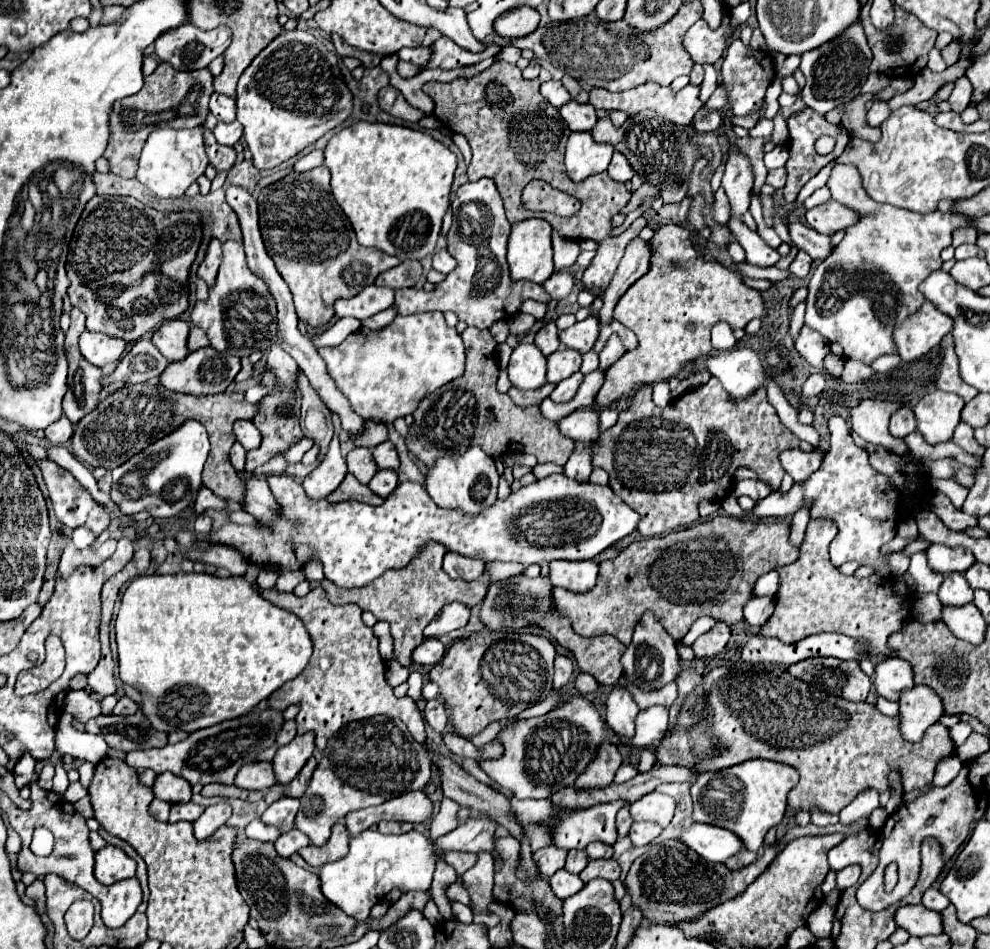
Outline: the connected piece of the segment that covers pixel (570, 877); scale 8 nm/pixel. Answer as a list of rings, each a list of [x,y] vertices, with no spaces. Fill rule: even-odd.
[[[561,869],[561,871],[557,871],[553,877],[549,877],[549,885],[551,885],[553,893],[555,893],[561,901],[565,901],[567,897],[575,895],[577,891],[581,891],[581,889],[585,887],[585,883],[579,879],[579,875],[573,875],[573,873],[565,871],[565,869]]]

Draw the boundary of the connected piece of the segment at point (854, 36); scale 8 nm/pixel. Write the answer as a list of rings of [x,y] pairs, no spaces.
[[[861,19],[851,23],[841,35],[831,39],[829,43],[807,51],[801,55],[801,71],[807,79],[807,85],[801,91],[801,99],[805,101],[807,107],[813,111],[825,115],[827,111],[839,107],[841,103],[847,103],[855,95],[859,95],[861,85],[867,81],[869,75],[869,63],[873,59],[871,47],[867,43],[867,37],[863,33]]]

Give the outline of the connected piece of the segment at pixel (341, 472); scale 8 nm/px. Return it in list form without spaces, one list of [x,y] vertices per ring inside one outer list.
[[[333,437],[325,459],[305,477],[303,489],[311,499],[325,499],[329,493],[333,493],[335,487],[339,487],[345,475],[347,475],[347,465],[339,451],[337,437]]]

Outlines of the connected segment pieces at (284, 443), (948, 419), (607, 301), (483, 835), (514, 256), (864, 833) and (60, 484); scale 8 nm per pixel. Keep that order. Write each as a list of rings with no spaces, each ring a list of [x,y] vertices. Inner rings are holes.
[[[269,369],[263,371],[261,383],[269,389],[269,395],[261,401],[263,409],[259,409],[259,417],[255,417],[253,423],[263,433],[263,441],[259,449],[253,449],[247,453],[247,465],[245,465],[247,473],[253,473],[259,465],[269,461],[271,455],[295,445],[303,435],[299,427],[299,419],[295,419],[293,415],[277,415],[279,409],[289,407],[291,395],[285,391],[281,393],[275,391],[273,373]]]
[[[931,391],[927,393],[915,407],[917,431],[929,445],[937,445],[949,441],[953,437],[953,429],[959,423],[959,415],[965,401],[955,393]]]
[[[639,237],[631,239],[631,243],[625,247],[625,255],[619,261],[615,275],[611,277],[611,283],[603,293],[603,307],[597,313],[597,319],[601,323],[609,323],[619,297],[629,289],[629,285],[633,285],[639,277],[643,277],[649,271],[649,265],[651,253],[647,241]]]
[[[469,817],[463,825],[459,825],[455,831],[443,835],[437,843],[439,849],[447,851],[469,851],[469,853],[477,853],[479,849],[483,851],[491,851],[495,860],[495,872],[499,871],[503,865],[503,860],[493,851],[493,835],[495,835],[495,821],[491,821],[489,817]]]
[[[527,219],[523,223],[511,225],[511,235],[509,235],[509,247],[507,247],[507,261],[511,269],[511,279],[513,281],[533,281],[533,283],[543,283],[551,277],[553,273],[553,249],[551,249],[551,225],[543,219]]]
[[[861,829],[857,835],[849,835],[843,843],[829,851],[827,859],[830,869],[837,872],[849,865],[859,865],[861,877],[869,877],[871,871],[877,867],[881,843],[881,831]]]
[[[39,461],[39,467],[49,489],[53,511],[63,525],[85,525],[95,535],[101,535],[101,531],[109,527],[107,511],[91,499],[89,491],[83,489],[67,469],[53,461]]]

